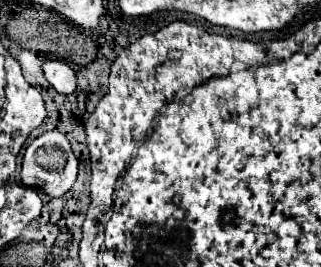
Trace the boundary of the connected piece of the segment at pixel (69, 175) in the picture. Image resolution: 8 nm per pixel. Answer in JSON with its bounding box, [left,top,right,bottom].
[21,131,77,197]

